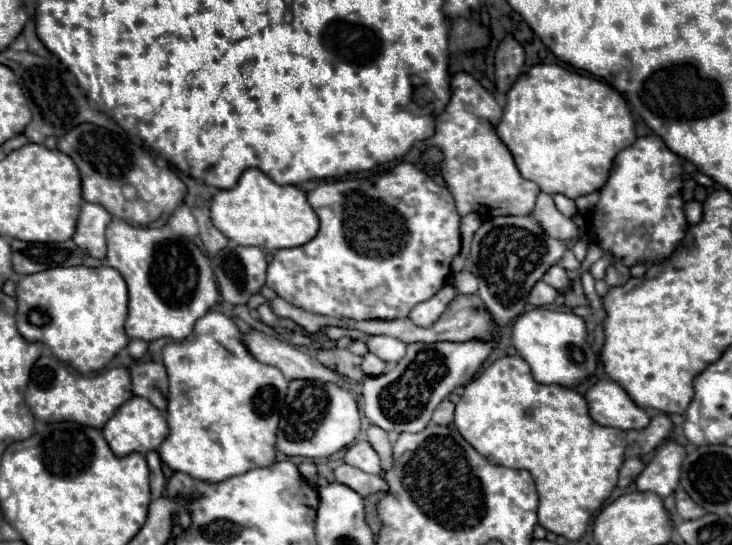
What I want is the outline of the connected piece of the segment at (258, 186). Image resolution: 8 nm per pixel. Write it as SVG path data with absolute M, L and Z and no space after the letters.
M250 168L230 190L218 190L212 198L212 224L238 246L280 250L302 246L318 232L318 216L296 186L280 186L264 172Z

